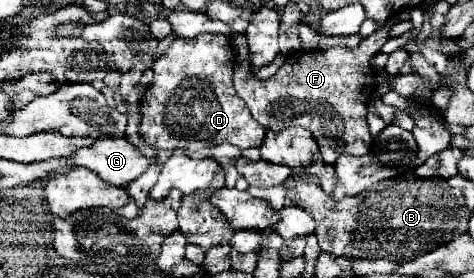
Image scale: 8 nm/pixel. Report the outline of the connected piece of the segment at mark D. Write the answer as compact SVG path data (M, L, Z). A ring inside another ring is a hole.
M204 33L192 39L176 37L152 65L154 83L146 89L146 95L140 103L140 135L144 143L156 149L190 149L190 151L198 151L202 147L212 147L220 143L232 143L240 149L260 147L266 129L258 125L246 103L234 91L232 85L234 61L236 55L226 35Z

